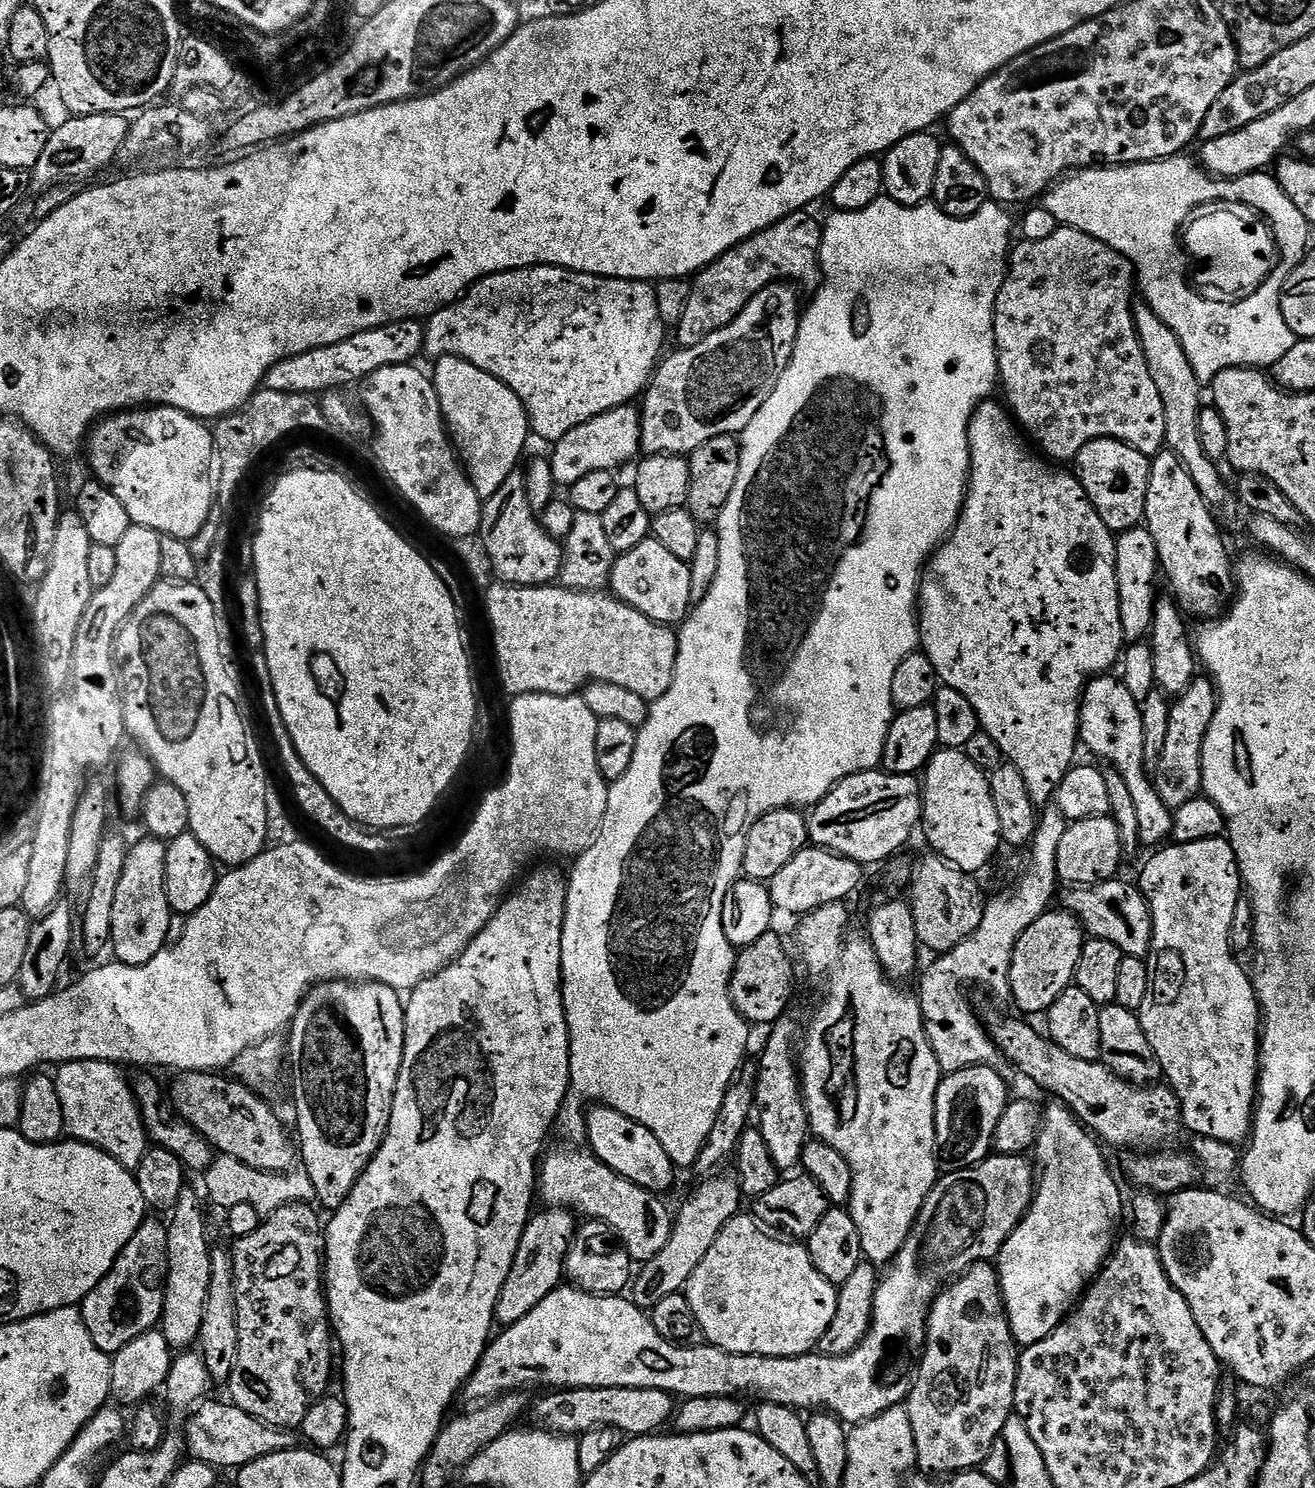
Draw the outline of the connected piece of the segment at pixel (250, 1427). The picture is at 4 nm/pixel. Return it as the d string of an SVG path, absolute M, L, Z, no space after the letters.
M205 1399L196 1405L189 1415L193 1416L189 1418L188 1425L184 1428L183 1443L191 1459L206 1462L217 1470L223 1470L223 1468L239 1470L263 1456L297 1447L297 1437L291 1431L263 1424L256 1416L246 1414L246 1410L239 1408L234 1402L223 1404L220 1400L212 1399Z

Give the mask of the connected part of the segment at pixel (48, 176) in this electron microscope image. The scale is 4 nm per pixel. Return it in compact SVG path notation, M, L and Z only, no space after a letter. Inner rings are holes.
M103 112L102 114L94 114L93 116L72 116L71 118L68 118L68 121L65 122L65 124L60 124L51 129L48 133L48 141L46 142L46 150L42 150L42 158L38 158L38 162L36 165L34 165L30 172L30 180L33 185L37 184L37 189L43 190L45 188L53 188L56 184L63 184L65 181L67 181L69 178L76 178L72 176L90 176L94 172L100 171L102 168L106 167L108 163L111 162L112 159L115 158L117 155L118 157L121 155L122 149L124 147L124 143L126 142L126 134L128 133L128 126L129 126L130 120L127 115L124 114L117 114L115 112Z

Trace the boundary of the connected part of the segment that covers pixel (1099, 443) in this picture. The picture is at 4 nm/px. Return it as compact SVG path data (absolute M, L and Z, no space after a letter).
M1099 436L1096 440L1086 442L1086 446L1078 450L1074 461L1076 479L1086 490L1088 500L1096 508L1102 522L1114 534L1128 532L1143 521L1151 469L1149 457L1134 450L1134 446L1113 440L1110 436Z

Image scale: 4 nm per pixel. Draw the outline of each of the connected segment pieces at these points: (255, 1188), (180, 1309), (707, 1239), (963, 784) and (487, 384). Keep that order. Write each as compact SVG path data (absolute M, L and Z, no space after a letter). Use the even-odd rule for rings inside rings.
M219 1155L204 1173L204 1179L206 1179L206 1190L211 1200L221 1210L238 1205L250 1205L265 1216L280 1209L284 1204L313 1203L316 1200L313 1180L309 1178L307 1172L296 1171L277 1173L254 1170L245 1163L238 1162L237 1159Z
M191 1190L181 1193L176 1207L170 1213L167 1226L168 1277L164 1283L164 1313L160 1316L158 1328L172 1349L186 1350L200 1338L206 1294L210 1294L210 1258L213 1250L213 1245L208 1244L204 1208Z
M712 1174L707 1177L708 1180L684 1205L677 1211L674 1216L672 1226L672 1237L669 1238L668 1244L654 1254L654 1258L643 1261L644 1268L635 1273L634 1283L630 1288L631 1299L645 1310L651 1310L662 1302L662 1298L683 1293L690 1282L690 1274L698 1270L702 1263L702 1258L706 1258L710 1246L714 1246L714 1238L722 1234L726 1222L733 1220L735 1216L741 1215L740 1200L742 1193L740 1191L739 1179L724 1174Z
M940 748L933 752L926 765L922 776L922 795L922 832L932 843L931 851L955 868L969 874L980 874L991 862L992 855L1002 848L998 814L994 810L994 798L990 794L986 773L974 766L964 751Z
M442 356L435 361L435 364L436 369L431 369L430 375L432 385L435 386L438 394L448 435L474 490L478 490L481 500L489 500L494 494L498 494L498 490L502 490L506 478L510 478L510 474L517 471L519 464L516 463L519 462L520 455L528 444L530 425L524 403L518 398L518 394L514 394L514 390L510 390L510 386L506 386L478 365L466 362L461 356Z

